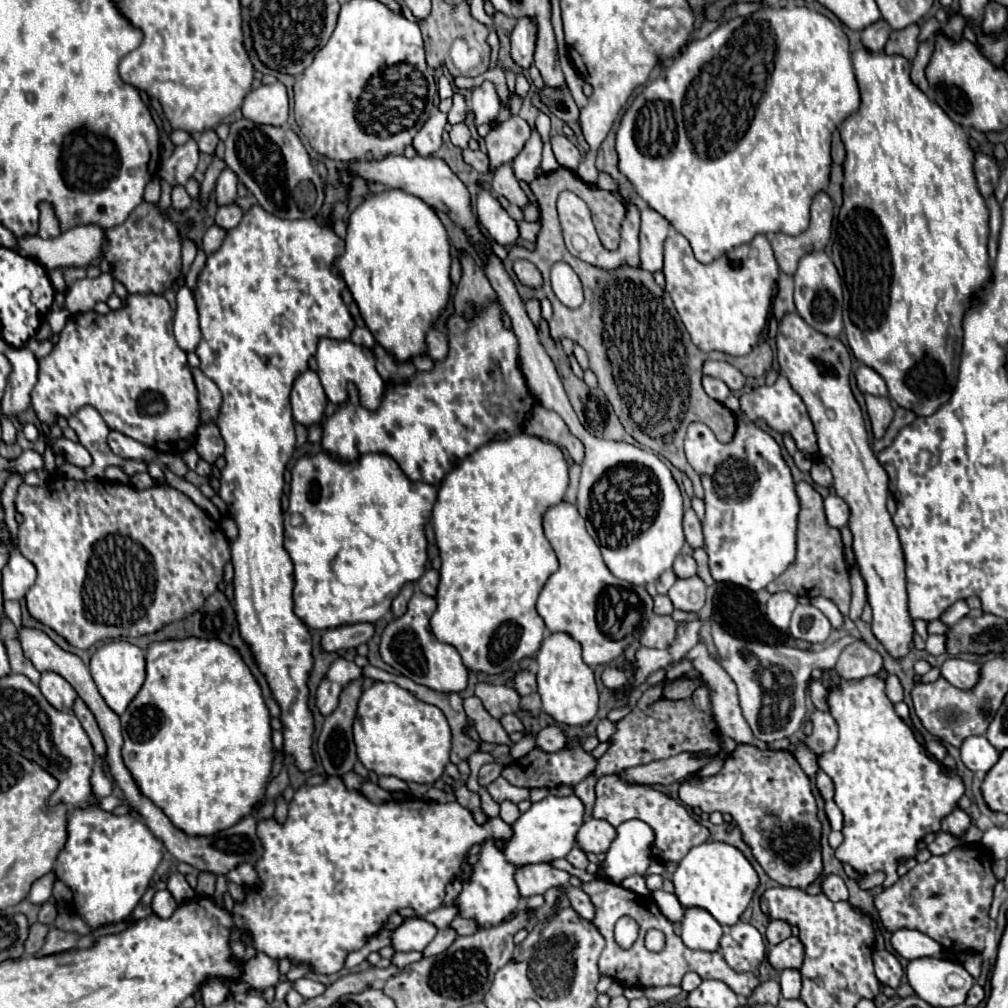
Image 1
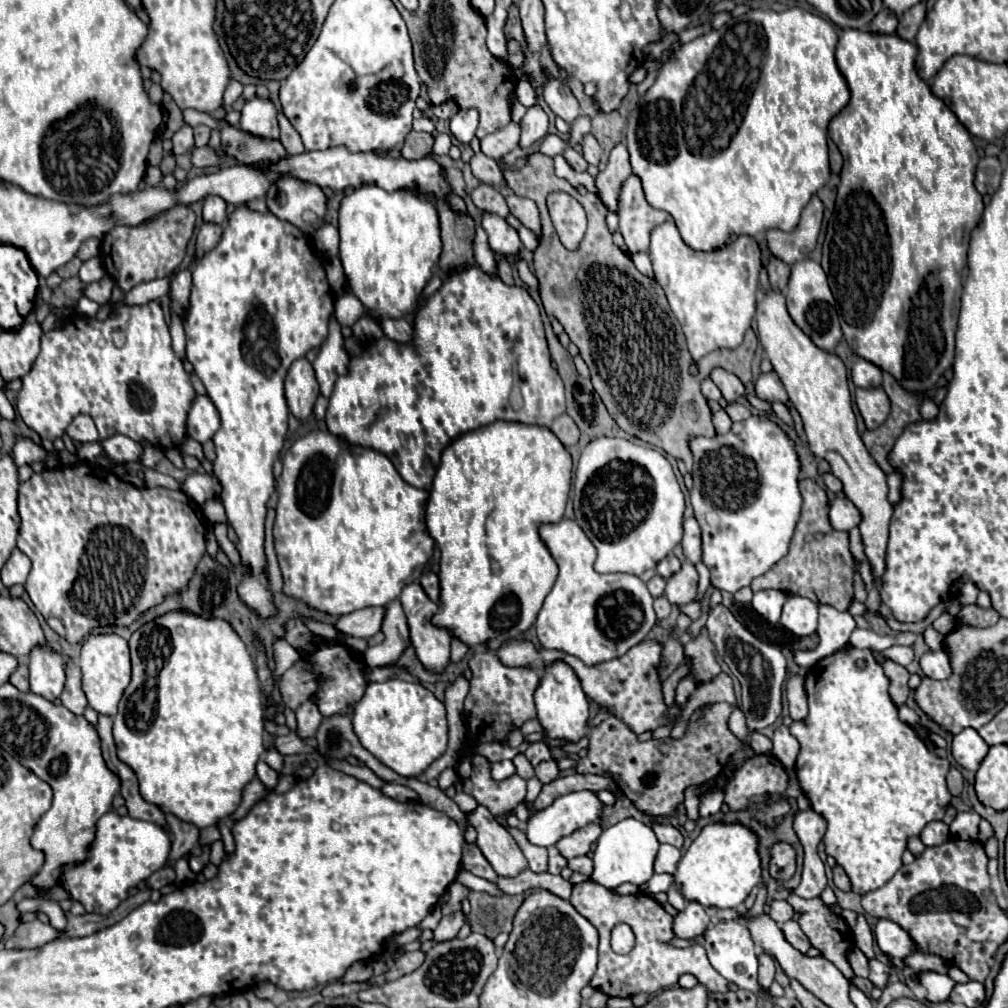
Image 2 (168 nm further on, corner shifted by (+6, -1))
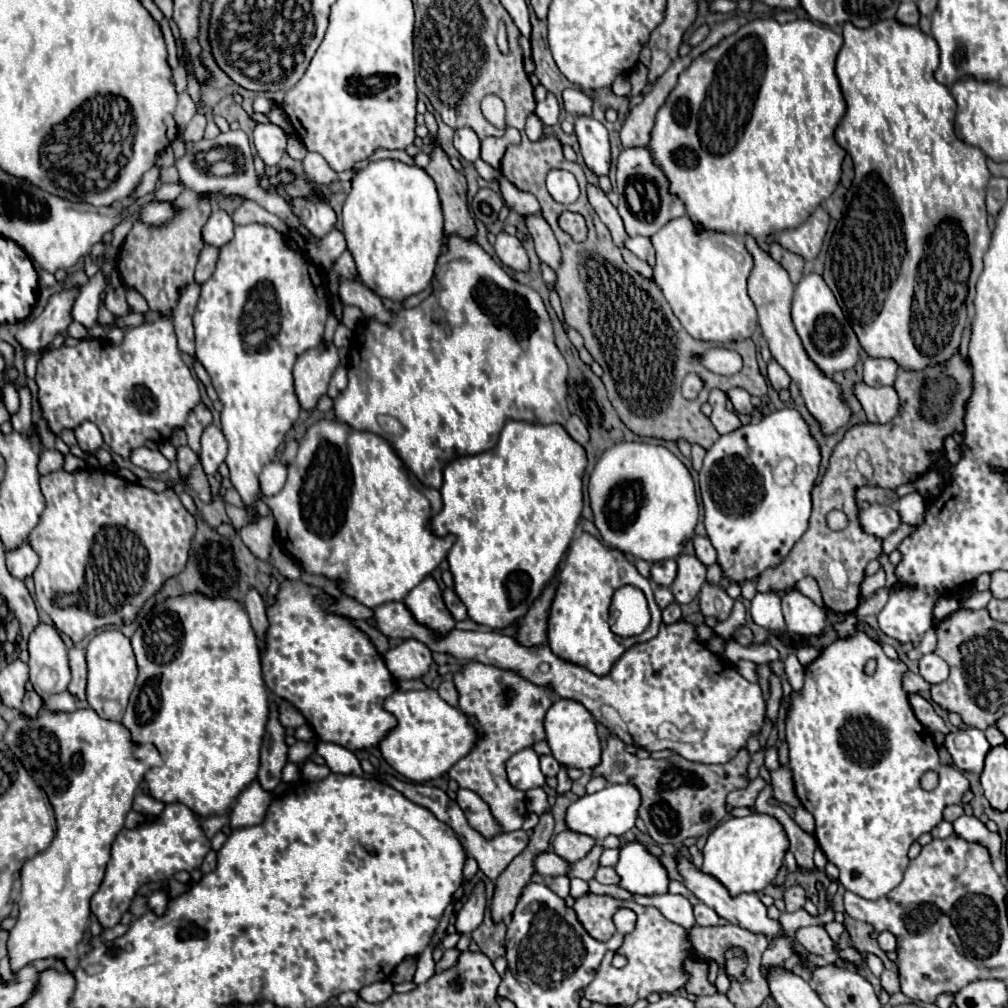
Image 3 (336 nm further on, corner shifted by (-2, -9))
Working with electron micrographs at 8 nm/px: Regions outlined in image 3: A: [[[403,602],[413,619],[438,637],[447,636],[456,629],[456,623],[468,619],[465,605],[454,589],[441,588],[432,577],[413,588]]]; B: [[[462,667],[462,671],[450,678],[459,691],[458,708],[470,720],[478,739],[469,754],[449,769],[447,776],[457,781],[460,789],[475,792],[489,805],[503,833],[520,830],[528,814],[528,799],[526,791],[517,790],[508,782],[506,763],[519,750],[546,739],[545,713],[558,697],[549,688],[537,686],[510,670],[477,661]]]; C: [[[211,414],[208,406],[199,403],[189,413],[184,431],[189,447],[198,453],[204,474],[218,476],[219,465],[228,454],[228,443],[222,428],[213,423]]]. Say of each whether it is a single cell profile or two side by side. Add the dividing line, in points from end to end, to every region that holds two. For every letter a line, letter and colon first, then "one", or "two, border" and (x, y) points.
A: two, border (442, 588), (442, 601), (456, 622)
B: one
C: two, border (212, 423), (200, 435), (199, 452)

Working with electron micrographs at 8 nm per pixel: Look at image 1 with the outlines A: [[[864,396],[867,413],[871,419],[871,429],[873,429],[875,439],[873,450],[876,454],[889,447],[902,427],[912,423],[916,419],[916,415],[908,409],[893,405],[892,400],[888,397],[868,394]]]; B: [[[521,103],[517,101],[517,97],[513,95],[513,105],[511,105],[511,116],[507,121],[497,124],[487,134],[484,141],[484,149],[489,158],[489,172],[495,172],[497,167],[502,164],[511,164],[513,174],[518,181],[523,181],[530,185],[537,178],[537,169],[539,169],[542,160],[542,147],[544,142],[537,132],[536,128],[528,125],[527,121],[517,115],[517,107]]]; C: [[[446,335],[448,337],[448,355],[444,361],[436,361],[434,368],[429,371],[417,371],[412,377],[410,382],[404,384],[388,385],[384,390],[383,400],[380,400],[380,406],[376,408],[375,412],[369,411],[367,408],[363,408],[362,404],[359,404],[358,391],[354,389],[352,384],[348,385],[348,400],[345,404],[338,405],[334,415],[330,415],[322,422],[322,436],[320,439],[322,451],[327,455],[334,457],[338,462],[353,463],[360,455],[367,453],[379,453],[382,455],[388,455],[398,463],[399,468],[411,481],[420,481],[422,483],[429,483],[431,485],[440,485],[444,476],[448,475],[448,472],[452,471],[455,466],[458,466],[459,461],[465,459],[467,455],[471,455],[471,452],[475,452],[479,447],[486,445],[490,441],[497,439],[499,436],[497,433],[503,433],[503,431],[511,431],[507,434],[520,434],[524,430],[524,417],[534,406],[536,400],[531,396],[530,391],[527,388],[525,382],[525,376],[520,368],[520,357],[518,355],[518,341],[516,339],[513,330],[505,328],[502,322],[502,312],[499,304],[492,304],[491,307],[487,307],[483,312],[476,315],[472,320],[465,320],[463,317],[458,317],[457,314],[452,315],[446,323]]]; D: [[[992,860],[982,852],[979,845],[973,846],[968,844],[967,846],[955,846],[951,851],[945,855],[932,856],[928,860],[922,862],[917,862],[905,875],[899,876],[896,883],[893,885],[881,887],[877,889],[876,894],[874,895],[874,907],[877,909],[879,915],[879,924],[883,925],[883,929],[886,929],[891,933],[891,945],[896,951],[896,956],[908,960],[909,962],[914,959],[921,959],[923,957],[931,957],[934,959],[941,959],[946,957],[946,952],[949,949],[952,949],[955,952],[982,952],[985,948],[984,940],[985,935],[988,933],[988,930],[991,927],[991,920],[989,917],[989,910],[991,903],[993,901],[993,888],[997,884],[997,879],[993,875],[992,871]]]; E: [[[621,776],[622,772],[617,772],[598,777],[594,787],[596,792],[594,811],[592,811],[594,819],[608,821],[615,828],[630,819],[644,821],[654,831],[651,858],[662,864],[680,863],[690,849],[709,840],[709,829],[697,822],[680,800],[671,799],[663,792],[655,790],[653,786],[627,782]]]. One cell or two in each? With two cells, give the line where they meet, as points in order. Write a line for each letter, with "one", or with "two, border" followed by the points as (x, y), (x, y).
A: two, border (894, 405), (892, 421), (886, 428), (884, 435), (875, 440)
B: two, border (532, 128), (530, 136), (511, 163)
C: one
D: two, border (891, 933), (899, 928), (920, 930), (933, 938), (946, 951)
E: one

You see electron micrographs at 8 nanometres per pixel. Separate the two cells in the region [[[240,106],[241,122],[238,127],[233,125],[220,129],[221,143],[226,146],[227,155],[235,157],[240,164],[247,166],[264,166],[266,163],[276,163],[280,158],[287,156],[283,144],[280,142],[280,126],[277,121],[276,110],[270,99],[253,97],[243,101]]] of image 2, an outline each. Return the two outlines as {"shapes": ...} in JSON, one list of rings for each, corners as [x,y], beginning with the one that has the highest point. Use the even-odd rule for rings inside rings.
{"shapes":[[[[253,97],[252,100],[243,101],[240,106],[241,127],[243,132],[251,136],[264,138],[265,140],[280,139],[280,126],[277,121],[278,110],[276,110],[270,99]]],[[[233,125],[220,129],[221,143],[226,146],[227,155],[235,157],[240,164],[247,166],[264,166],[266,163],[276,163],[287,156],[283,144],[278,140],[265,140],[243,132],[241,127]]]]}

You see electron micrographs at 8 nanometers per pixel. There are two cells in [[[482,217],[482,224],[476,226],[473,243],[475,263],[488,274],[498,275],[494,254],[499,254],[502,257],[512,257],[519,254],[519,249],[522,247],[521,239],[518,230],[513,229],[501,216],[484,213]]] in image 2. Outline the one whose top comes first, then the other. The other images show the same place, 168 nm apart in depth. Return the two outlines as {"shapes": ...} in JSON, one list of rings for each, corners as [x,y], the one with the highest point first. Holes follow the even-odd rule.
{"shapes":[[[[484,213],[482,224],[488,236],[488,244],[494,254],[502,257],[512,257],[519,254],[522,247],[518,230],[513,229],[504,218],[494,214]]],[[[480,225],[476,226],[473,246],[475,263],[488,274],[498,275],[498,267],[494,259],[494,253],[488,244],[488,236]]]]}

